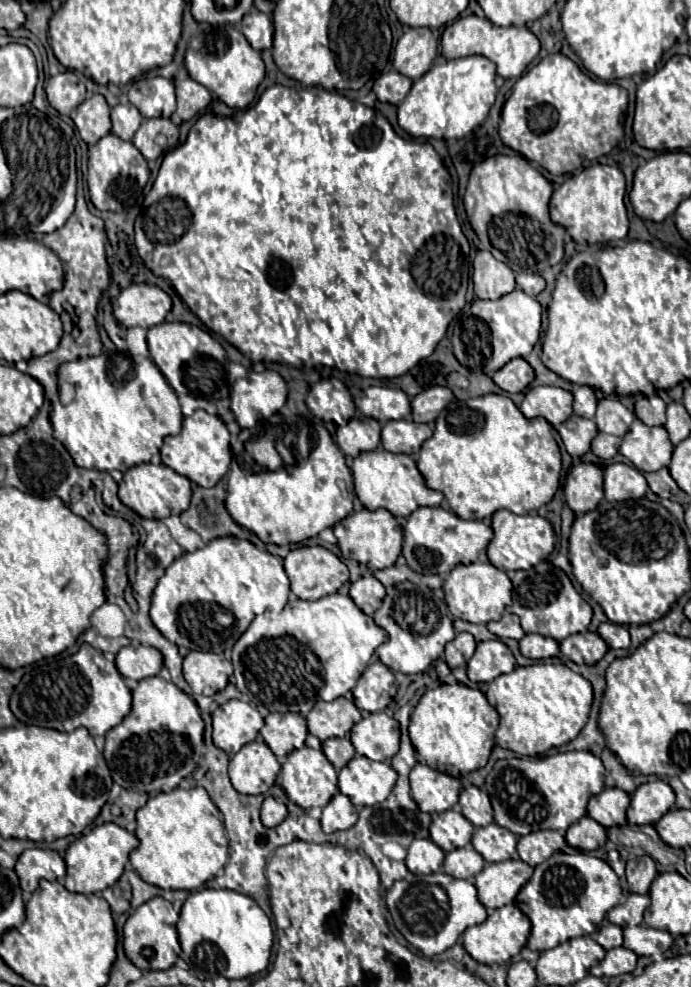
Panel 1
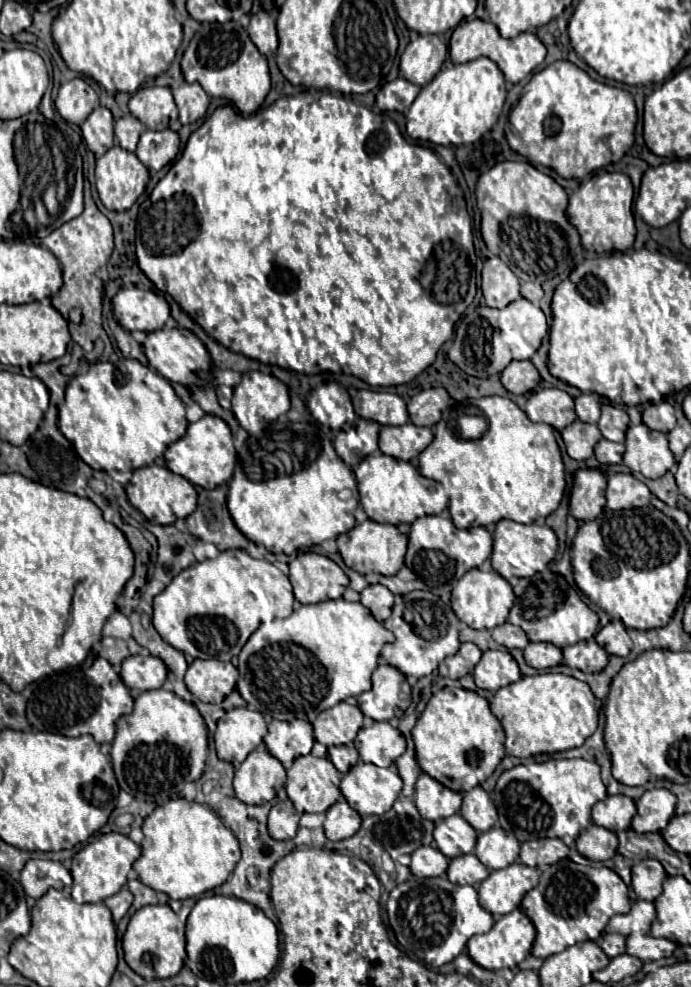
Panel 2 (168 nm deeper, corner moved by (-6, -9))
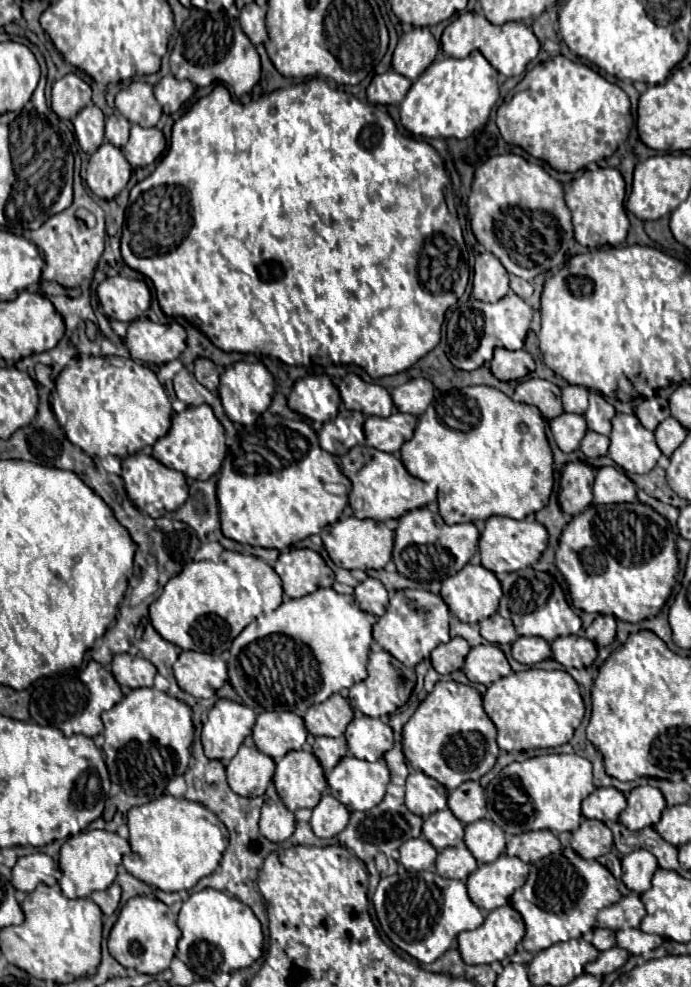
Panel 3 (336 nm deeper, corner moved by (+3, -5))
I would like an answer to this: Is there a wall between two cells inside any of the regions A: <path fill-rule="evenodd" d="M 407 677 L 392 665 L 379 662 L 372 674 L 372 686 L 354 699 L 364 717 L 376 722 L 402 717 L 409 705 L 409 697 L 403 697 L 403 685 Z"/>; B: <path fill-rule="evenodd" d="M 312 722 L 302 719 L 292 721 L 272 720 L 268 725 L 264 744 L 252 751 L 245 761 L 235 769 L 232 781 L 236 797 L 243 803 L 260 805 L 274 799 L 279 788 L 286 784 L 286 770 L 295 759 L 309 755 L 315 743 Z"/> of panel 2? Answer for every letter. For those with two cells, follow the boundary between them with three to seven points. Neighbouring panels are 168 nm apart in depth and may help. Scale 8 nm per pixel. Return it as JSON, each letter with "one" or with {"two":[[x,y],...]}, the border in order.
{"A":"one","B":{"two":[[263,744],[275,757],[286,769]]}}

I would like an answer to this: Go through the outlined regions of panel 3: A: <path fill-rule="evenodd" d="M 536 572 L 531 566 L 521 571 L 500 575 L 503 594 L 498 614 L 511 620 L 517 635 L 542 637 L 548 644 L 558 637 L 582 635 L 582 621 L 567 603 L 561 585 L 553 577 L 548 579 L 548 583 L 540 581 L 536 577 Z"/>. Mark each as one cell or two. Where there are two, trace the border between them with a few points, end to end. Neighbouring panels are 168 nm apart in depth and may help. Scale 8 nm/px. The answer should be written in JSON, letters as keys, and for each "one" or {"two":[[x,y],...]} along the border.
{"A":"one"}

